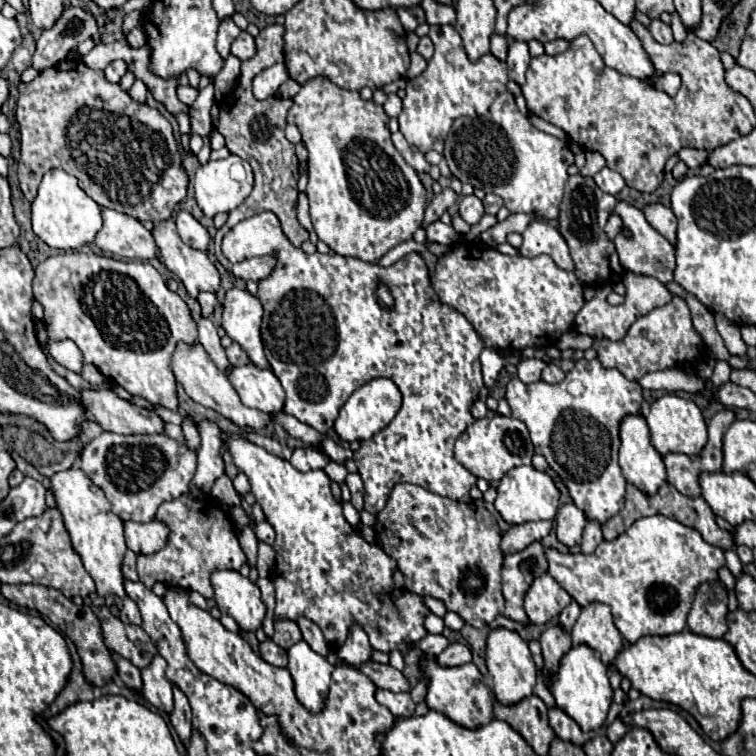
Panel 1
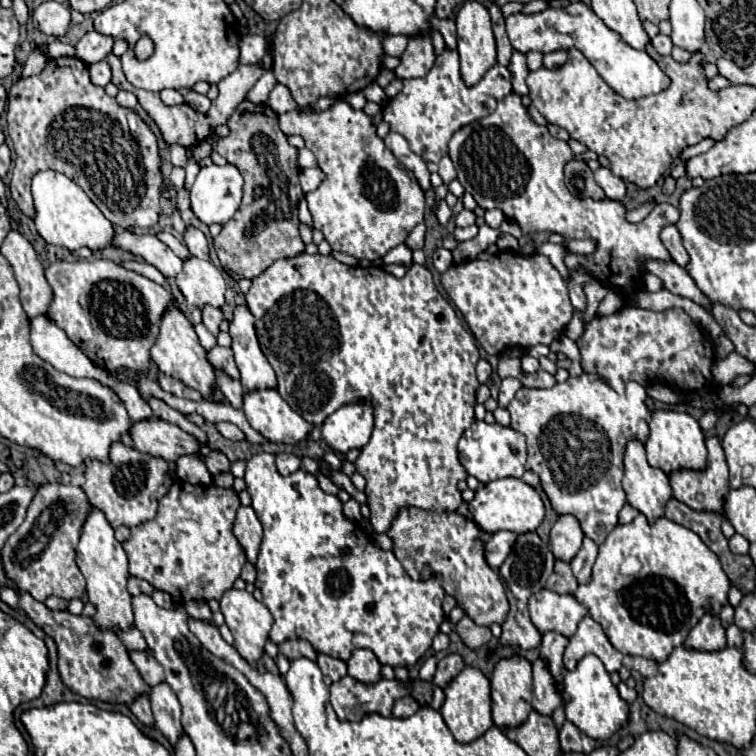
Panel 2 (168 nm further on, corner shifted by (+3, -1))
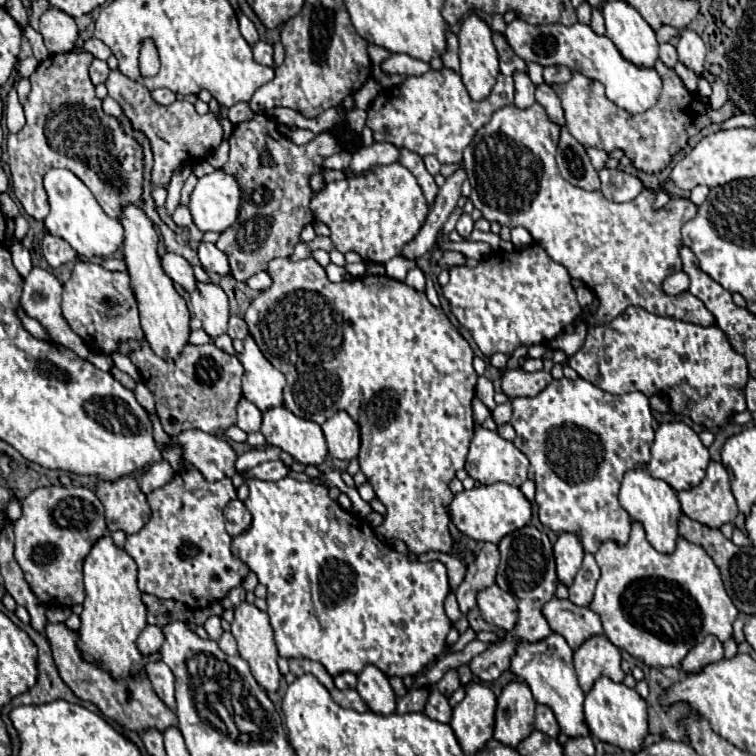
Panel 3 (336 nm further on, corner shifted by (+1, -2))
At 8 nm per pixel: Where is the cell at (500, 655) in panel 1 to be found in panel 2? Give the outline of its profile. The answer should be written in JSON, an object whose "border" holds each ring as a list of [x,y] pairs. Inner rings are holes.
{"border":[[[523,655],[499,659],[491,675],[493,723],[497,727],[519,725],[533,709],[531,691],[531,663]]]}

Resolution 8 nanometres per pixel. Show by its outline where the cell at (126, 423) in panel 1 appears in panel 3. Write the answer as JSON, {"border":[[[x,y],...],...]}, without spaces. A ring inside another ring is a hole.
{"border":[[[187,430],[185,434],[179,434],[173,440],[183,446],[183,458],[193,464],[209,482],[231,478],[233,474],[237,474],[237,454],[227,444],[227,440],[213,434],[205,434],[201,430]]]}

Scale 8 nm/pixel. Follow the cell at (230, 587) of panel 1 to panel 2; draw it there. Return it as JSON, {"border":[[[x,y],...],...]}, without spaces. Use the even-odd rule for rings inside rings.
{"border":[[[245,589],[225,591],[219,603],[225,623],[235,637],[237,651],[255,665],[263,653],[265,641],[269,639],[273,621],[271,613],[267,613],[267,607]]]}

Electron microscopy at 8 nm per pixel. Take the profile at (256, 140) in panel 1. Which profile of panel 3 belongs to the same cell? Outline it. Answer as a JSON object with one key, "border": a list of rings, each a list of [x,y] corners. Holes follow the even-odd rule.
{"border":[[[255,114],[249,122],[241,122],[235,126],[231,138],[231,154],[227,164],[221,168],[225,174],[231,174],[241,190],[241,206],[235,228],[229,232],[221,232],[215,246],[227,254],[231,276],[235,280],[247,280],[253,274],[267,270],[267,264],[273,258],[289,258],[293,254],[295,244],[299,242],[299,234],[305,224],[315,220],[309,210],[309,202],[315,198],[315,190],[309,184],[309,178],[315,172],[321,172],[325,184],[333,180],[343,180],[345,174],[339,170],[323,168],[323,160],[341,150],[339,140],[331,134],[319,134],[307,148],[301,148],[289,142],[279,130],[277,124],[265,114]]]}

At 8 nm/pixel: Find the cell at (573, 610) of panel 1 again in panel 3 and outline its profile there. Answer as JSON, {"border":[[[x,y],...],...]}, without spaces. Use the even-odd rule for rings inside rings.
{"border":[[[551,634],[539,642],[521,642],[517,646],[515,654],[511,656],[509,670],[531,688],[537,704],[545,704],[553,710],[557,724],[565,736],[569,736],[569,738],[591,736],[589,726],[583,716],[585,694],[577,684],[577,674],[573,668],[573,650],[569,648],[569,644],[565,642],[563,636]]]}

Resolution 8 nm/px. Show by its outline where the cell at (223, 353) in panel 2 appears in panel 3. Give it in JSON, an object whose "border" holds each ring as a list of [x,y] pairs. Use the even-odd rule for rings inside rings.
{"border":[[[145,338],[139,340],[137,350],[129,352],[129,358],[139,368],[143,384],[153,392],[157,414],[161,418],[163,430],[169,436],[177,436],[191,428],[203,430],[207,434],[223,434],[229,426],[235,426],[243,376],[239,358],[225,354],[213,342],[209,342],[203,346],[185,344],[179,358],[167,362],[151,350]]]}

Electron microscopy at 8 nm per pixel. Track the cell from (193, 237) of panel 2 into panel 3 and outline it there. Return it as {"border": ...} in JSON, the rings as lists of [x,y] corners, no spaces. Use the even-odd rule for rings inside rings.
{"border":[[[201,242],[201,244],[199,244],[199,260],[201,260],[203,268],[205,268],[209,274],[219,274],[219,276],[229,274],[227,256],[225,256],[221,250],[217,250],[215,244]]]}

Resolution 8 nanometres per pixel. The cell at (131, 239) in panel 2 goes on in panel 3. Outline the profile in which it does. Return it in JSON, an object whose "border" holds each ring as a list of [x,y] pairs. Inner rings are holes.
{"border":[[[167,252],[163,256],[163,268],[165,272],[169,274],[169,278],[177,284],[181,284],[189,294],[195,290],[197,286],[197,278],[193,274],[193,266],[183,258],[183,256],[177,256],[177,254],[171,254]]]}

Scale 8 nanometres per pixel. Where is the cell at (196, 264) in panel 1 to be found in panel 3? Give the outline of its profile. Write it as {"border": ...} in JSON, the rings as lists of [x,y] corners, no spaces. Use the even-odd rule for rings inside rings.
{"border":[[[197,284],[197,290],[191,294],[193,314],[201,320],[203,330],[209,334],[209,338],[217,338],[227,332],[227,320],[229,320],[229,302],[221,286],[217,284]]]}

